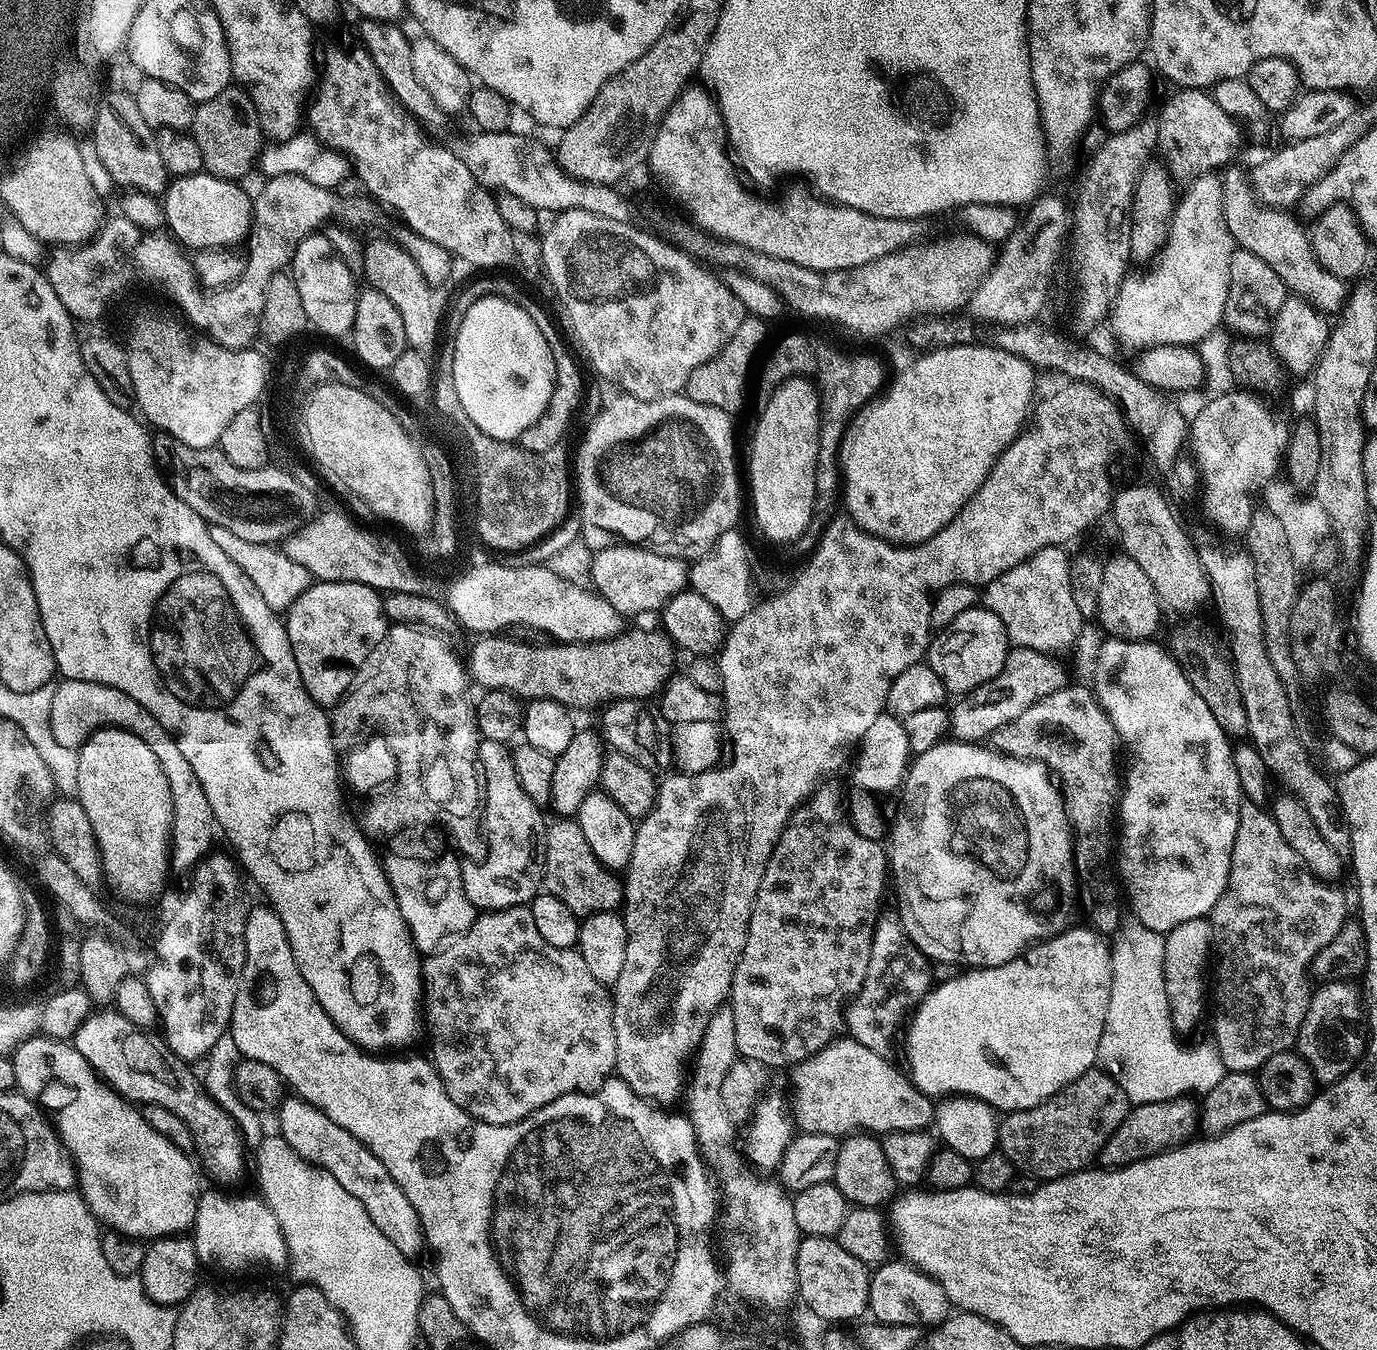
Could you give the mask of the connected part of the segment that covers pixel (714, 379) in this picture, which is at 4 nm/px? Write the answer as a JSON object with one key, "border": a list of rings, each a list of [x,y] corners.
{"border":[[[745,315],[738,330],[727,340],[706,362],[702,362],[684,383],[682,392],[694,402],[702,402],[702,406],[718,406],[723,412],[736,414],[744,404],[744,391],[748,388],[748,371],[752,368],[752,359],[756,351],[764,344],[768,336],[769,325],[759,316]]]}

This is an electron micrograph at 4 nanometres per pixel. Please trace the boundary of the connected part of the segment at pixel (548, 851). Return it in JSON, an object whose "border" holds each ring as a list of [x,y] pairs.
{"border":[[[556,818],[553,821],[548,824],[548,832],[544,835],[543,887],[554,898],[562,898],[572,913],[581,918],[617,911],[624,903],[621,877],[594,856],[594,850],[590,850],[590,842],[586,842],[586,834],[582,834],[582,826],[575,818]]]}

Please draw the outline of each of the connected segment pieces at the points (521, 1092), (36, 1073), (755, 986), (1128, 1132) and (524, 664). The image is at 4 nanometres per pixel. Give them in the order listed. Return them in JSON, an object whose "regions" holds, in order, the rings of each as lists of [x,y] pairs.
{"regions":[[[[521,906],[518,908],[497,908],[495,910],[485,911],[483,914],[477,915],[474,921],[461,936],[455,936],[454,939],[448,941],[438,952],[431,953],[423,961],[422,975],[426,981],[426,1032],[432,1035],[432,1053],[430,1059],[436,1073],[442,1078],[446,1094],[458,1106],[462,1106],[476,1120],[481,1120],[487,1124],[513,1124],[519,1120],[525,1120],[530,1114],[534,1114],[538,1110],[542,1110],[542,1106],[546,1106],[550,1102],[554,1102],[554,1098],[562,1098],[571,1092],[590,1092],[600,1087],[605,1080],[609,1079],[616,1072],[616,1039],[614,1038],[614,1014],[612,1013],[612,994],[611,991],[602,982],[598,982],[598,978],[594,978],[594,974],[590,974],[590,969],[586,967],[586,962],[582,962],[582,954],[576,948],[559,948],[558,946],[550,946],[550,942],[546,942],[546,938],[542,938],[542,934],[538,934],[538,926],[534,926],[534,914],[531,907]]],[[[37,1034],[22,1042],[10,1059],[14,1066],[16,1088],[50,1113],[60,1143],[76,1169],[78,1191],[88,1203],[92,1215],[105,1229],[121,1232],[123,1236],[132,1236],[141,1242],[151,1242],[162,1236],[178,1236],[191,1229],[202,1185],[201,1173],[189,1153],[162,1138],[162,1134],[158,1134],[158,1130],[146,1122],[143,1111],[104,1083],[90,1062],[86,1062],[86,1058],[82,1058],[80,1051],[71,1043]]],[[[832,782],[821,783],[816,791],[793,812],[766,862],[766,870],[762,874],[762,882],[758,886],[758,894],[754,898],[754,906],[750,914],[746,950],[742,950],[742,958],[738,958],[738,966],[734,970],[732,979],[730,1005],[733,1010],[738,1053],[743,1059],[762,1062],[769,1070],[791,1069],[814,1053],[820,1052],[841,1035],[846,1024],[845,1004],[855,996],[866,978],[872,953],[872,939],[876,933],[876,922],[882,912],[880,899],[884,896],[884,883],[889,883],[890,880],[890,856],[885,845],[881,841],[866,838],[858,832],[847,814],[845,793],[843,791],[840,793],[838,785],[828,783]]],[[[1191,1095],[1179,1096],[1166,1102],[1150,1102],[1135,1105],[1126,1114],[1122,1126],[1110,1134],[1106,1146],[1102,1146],[1098,1160],[1105,1168],[1121,1168],[1145,1156],[1157,1156],[1172,1148],[1188,1143],[1200,1128],[1200,1104]]],[[[636,628],[625,630],[620,635],[610,638],[609,640],[595,640],[589,644],[565,644],[563,642],[544,642],[548,644],[523,644],[525,641],[520,638],[513,638],[508,634],[484,634],[479,637],[480,640],[472,648],[472,654],[466,658],[466,668],[470,673],[471,679],[476,680],[481,685],[481,689],[487,690],[490,688],[497,688],[498,690],[506,690],[512,692],[515,696],[520,697],[525,702],[533,700],[553,700],[559,704],[564,704],[570,710],[577,710],[576,708],[596,708],[607,706],[614,700],[648,700],[655,697],[657,693],[664,688],[666,684],[672,679],[674,669],[672,667],[676,664],[676,652],[678,653],[677,645],[673,643],[671,637],[663,630],[655,632],[652,628]]]]}

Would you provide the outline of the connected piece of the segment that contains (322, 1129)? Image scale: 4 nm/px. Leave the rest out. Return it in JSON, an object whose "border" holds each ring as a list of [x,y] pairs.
{"border":[[[299,1098],[285,1099],[284,1103],[278,1109],[280,1115],[279,1135],[283,1136],[284,1141],[291,1146],[304,1160],[311,1161],[312,1164],[325,1168],[370,1214],[370,1222],[402,1250],[402,1254],[409,1258],[416,1258],[420,1251],[425,1251],[426,1241],[424,1239],[424,1230],[420,1225],[418,1214],[414,1206],[410,1204],[410,1198],[402,1194],[402,1190],[390,1178],[390,1170],[374,1158],[374,1154],[350,1130],[342,1130],[338,1122],[330,1122],[322,1110],[318,1110],[312,1104],[307,1104],[305,1100]]]}

